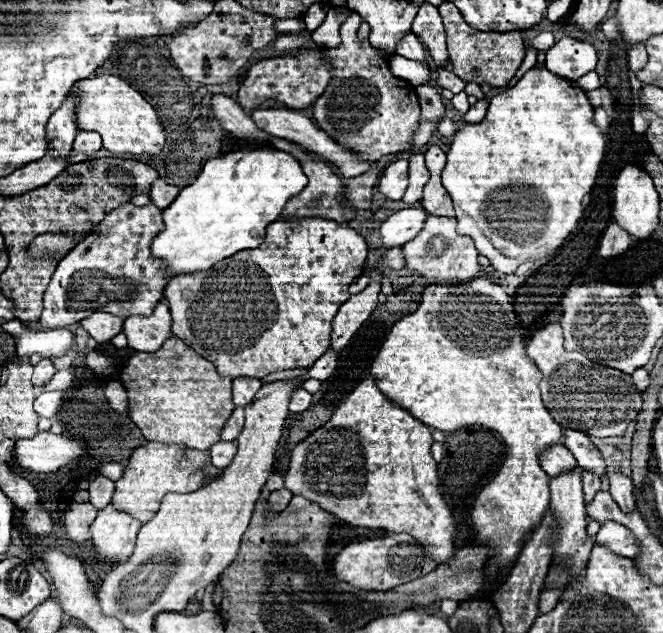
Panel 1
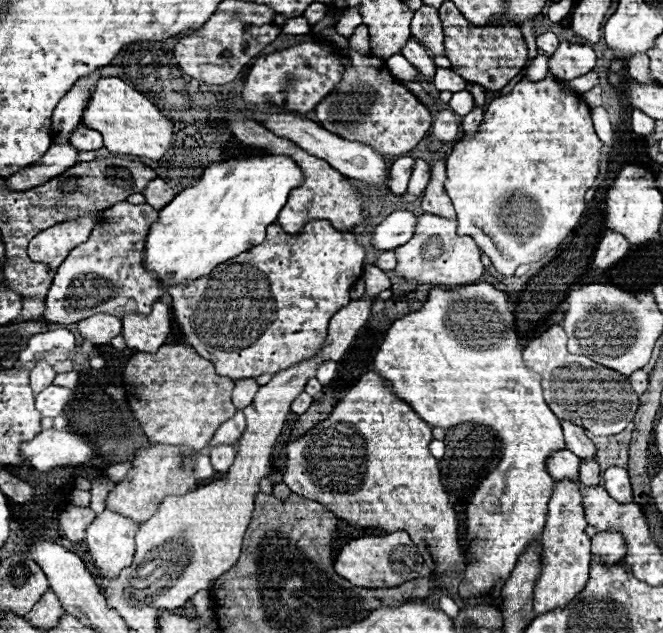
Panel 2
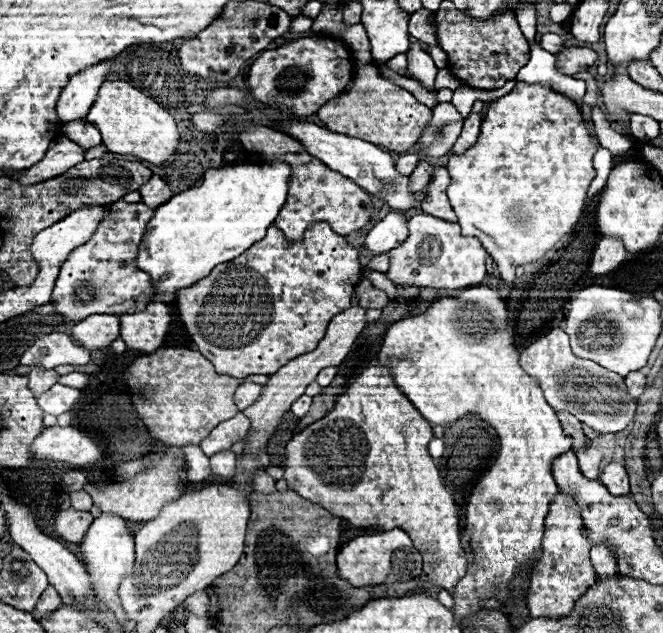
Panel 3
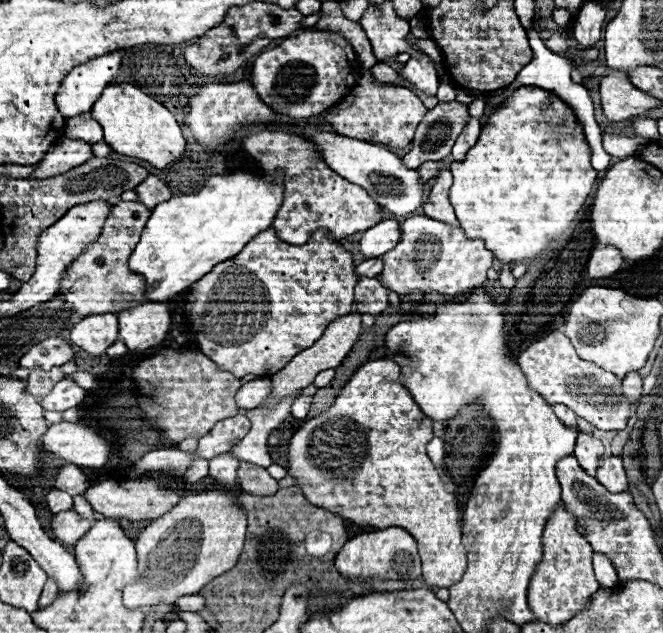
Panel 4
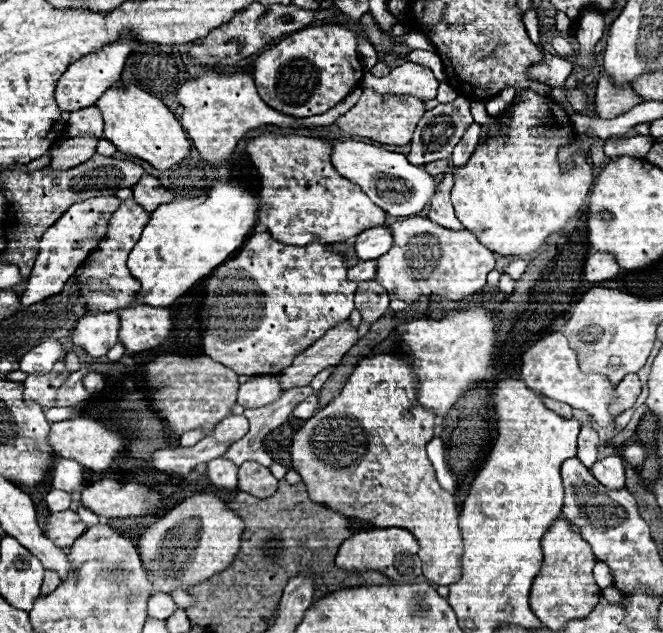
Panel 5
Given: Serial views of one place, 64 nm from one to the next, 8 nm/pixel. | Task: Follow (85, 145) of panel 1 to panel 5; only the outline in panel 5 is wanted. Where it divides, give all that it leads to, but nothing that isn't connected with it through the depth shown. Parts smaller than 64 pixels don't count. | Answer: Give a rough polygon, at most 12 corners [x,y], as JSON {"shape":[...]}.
{"shape":[[96,106],[72,112],[68,138],[94,134],[102,138],[102,116]]}

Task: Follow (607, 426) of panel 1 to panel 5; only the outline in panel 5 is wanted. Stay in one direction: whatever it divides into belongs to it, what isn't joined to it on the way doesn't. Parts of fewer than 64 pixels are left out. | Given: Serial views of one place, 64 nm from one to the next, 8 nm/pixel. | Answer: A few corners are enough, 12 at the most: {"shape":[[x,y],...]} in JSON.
{"shape":[[560,332],[522,354],[528,388],[614,424],[612,382],[582,372]]}

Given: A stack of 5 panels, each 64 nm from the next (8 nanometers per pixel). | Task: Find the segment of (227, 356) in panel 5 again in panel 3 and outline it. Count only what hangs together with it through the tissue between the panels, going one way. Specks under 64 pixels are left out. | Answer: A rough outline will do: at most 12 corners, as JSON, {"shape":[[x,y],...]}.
{"shape":[[326,222],[176,290],[218,374],[270,376],[350,308],[358,250]]}

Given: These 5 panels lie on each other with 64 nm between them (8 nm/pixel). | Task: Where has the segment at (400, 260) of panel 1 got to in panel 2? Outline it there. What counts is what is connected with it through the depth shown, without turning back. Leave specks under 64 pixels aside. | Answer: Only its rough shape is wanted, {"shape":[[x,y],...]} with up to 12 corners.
{"shape":[[394,250],[384,252],[376,266],[380,270],[394,270],[396,254]]}

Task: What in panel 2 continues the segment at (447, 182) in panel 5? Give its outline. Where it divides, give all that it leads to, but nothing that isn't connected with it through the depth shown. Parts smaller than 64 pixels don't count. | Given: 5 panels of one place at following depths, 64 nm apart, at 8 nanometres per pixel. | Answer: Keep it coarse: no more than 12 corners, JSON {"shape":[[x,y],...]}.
{"shape":[[432,154],[432,178],[424,190],[422,210],[456,218],[446,190],[446,158]]}

